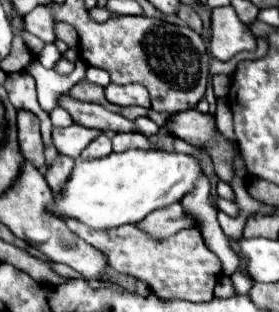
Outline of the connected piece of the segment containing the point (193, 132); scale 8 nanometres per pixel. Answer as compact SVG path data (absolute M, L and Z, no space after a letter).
M186 110L174 114L168 120L168 130L176 138L182 138L184 142L206 150L212 156L218 178L224 182L232 180L234 176L232 162L236 156L236 148L216 130L214 118L210 114L202 114L198 110Z

